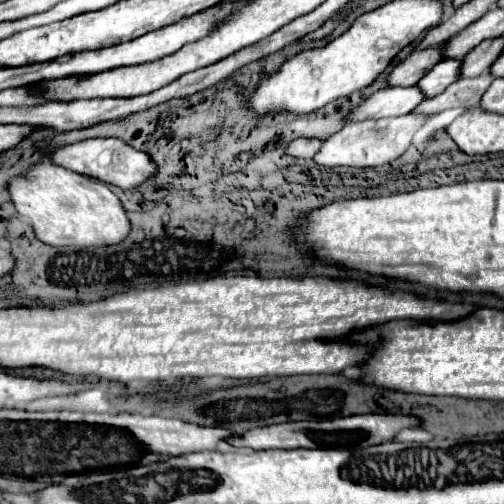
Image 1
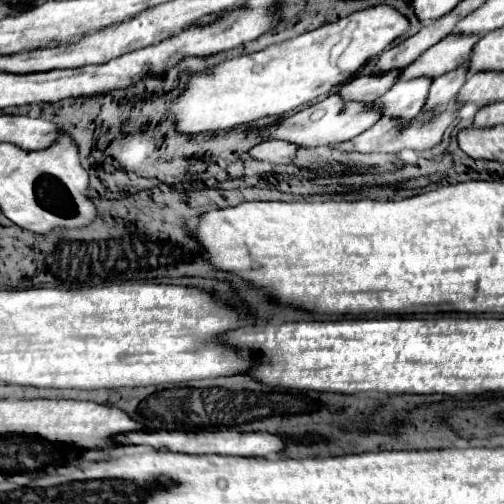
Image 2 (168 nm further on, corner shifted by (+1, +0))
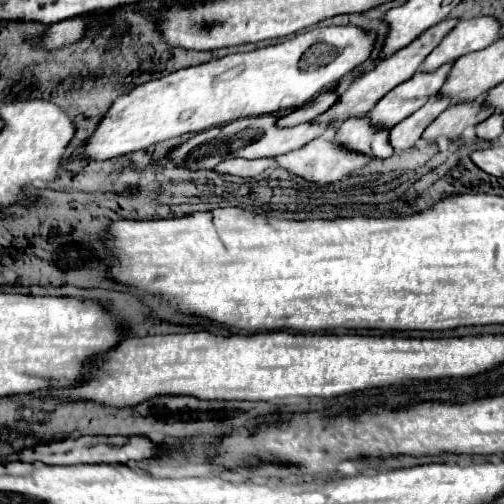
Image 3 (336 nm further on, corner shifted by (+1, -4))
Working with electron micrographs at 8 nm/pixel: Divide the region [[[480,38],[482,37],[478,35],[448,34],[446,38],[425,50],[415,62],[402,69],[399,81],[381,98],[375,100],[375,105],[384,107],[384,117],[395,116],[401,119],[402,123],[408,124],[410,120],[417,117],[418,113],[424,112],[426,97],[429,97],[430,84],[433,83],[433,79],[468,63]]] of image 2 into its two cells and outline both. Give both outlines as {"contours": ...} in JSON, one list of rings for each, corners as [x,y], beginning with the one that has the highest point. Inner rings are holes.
{"contours":[[[[448,34],[402,69],[399,81],[420,77],[437,79],[441,74],[460,68],[462,64],[468,63],[480,38],[478,35]]],[[[426,77],[397,81],[374,103],[384,107],[384,117],[395,116],[401,119],[402,123],[408,124],[418,113],[424,112],[426,97],[429,97],[432,83],[433,79]]]]}

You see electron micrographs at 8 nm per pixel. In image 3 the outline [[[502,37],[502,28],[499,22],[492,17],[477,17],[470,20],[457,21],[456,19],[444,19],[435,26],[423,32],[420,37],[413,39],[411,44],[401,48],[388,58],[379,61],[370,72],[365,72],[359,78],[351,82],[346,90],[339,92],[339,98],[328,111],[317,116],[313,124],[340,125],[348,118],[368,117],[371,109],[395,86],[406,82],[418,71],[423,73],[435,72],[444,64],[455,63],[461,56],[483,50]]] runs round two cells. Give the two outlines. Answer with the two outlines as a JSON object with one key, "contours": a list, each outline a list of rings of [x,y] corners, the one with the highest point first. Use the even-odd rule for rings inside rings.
{"contours":[[[[492,17],[458,21],[438,46],[425,58],[419,72],[435,72],[444,64],[455,63],[461,56],[483,50],[502,37],[499,22]]],[[[444,19],[444,21],[435,24],[435,26],[423,32],[420,37],[413,39],[411,44],[405,46],[405,48],[401,48],[401,50],[398,50],[398,52],[395,52],[388,58],[379,61],[373,70],[363,73],[359,78],[353,80],[346,90],[339,92],[339,98],[332,108],[314,118],[312,123],[340,125],[342,121],[348,118],[368,117],[369,112],[375,107],[377,101],[383,98],[390,90],[393,90],[395,86],[406,82],[406,80],[409,80],[409,78],[413,77],[419,71],[419,67],[425,61],[425,58],[439,45],[441,40],[445,38],[445,35],[457,23],[456,19]]]]}

